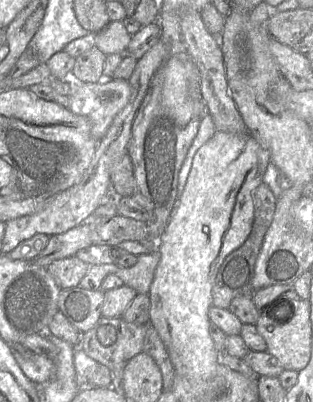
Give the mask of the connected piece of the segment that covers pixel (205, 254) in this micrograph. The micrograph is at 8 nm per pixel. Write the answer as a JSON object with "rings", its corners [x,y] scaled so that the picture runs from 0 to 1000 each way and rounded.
{"rings":[[[690,326],[626,378],[575,493],[502,602],[508,654],[476,721],[479,799],[521,851],[565,933],[607,953],[649,953],[687,935],[696,876],[668,828],[665,771],[681,759],[677,716],[719,639],[789,597],[812,547],[808,478],[840,455],[863,383],[796,333]]]}

